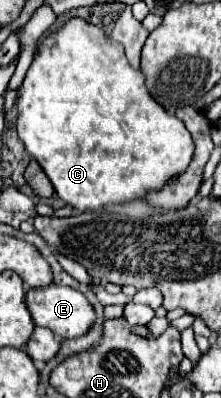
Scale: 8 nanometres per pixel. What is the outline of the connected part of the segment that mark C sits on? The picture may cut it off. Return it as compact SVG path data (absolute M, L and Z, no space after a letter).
M80 17L66 21L56 35L42 41L16 105L16 129L26 151L44 167L56 195L78 211L96 211L112 203L146 199L148 193L160 191L164 183L184 173L194 155L194 141L188 129L150 97L142 71L130 67L124 47L108 39L102 27L90 25Z

